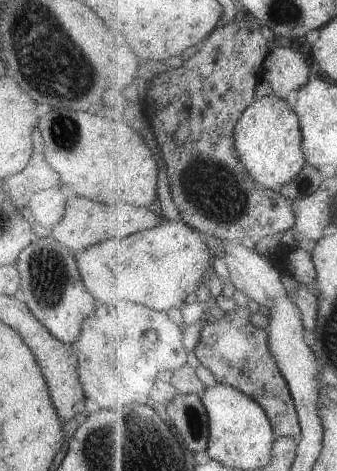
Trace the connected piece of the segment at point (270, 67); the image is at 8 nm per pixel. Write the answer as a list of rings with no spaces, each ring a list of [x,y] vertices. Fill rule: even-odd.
[[[280,42],[267,56],[262,77],[270,84],[273,94],[285,100],[291,92],[309,84],[311,70],[303,54],[290,48],[287,42]]]

